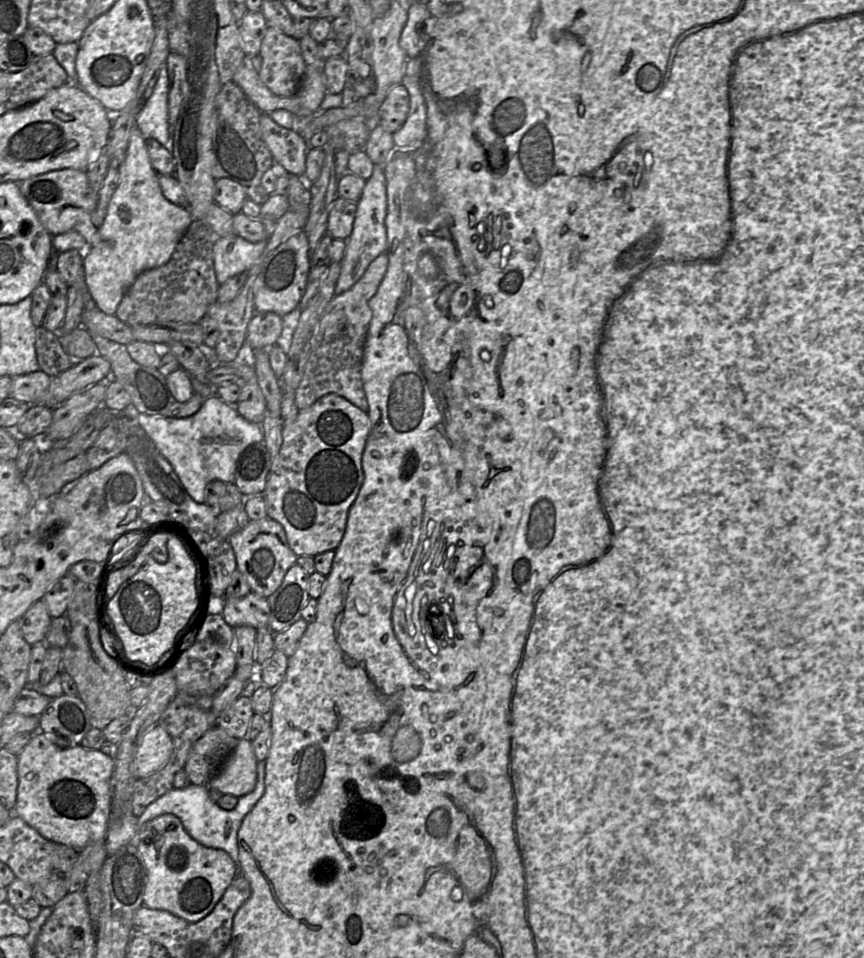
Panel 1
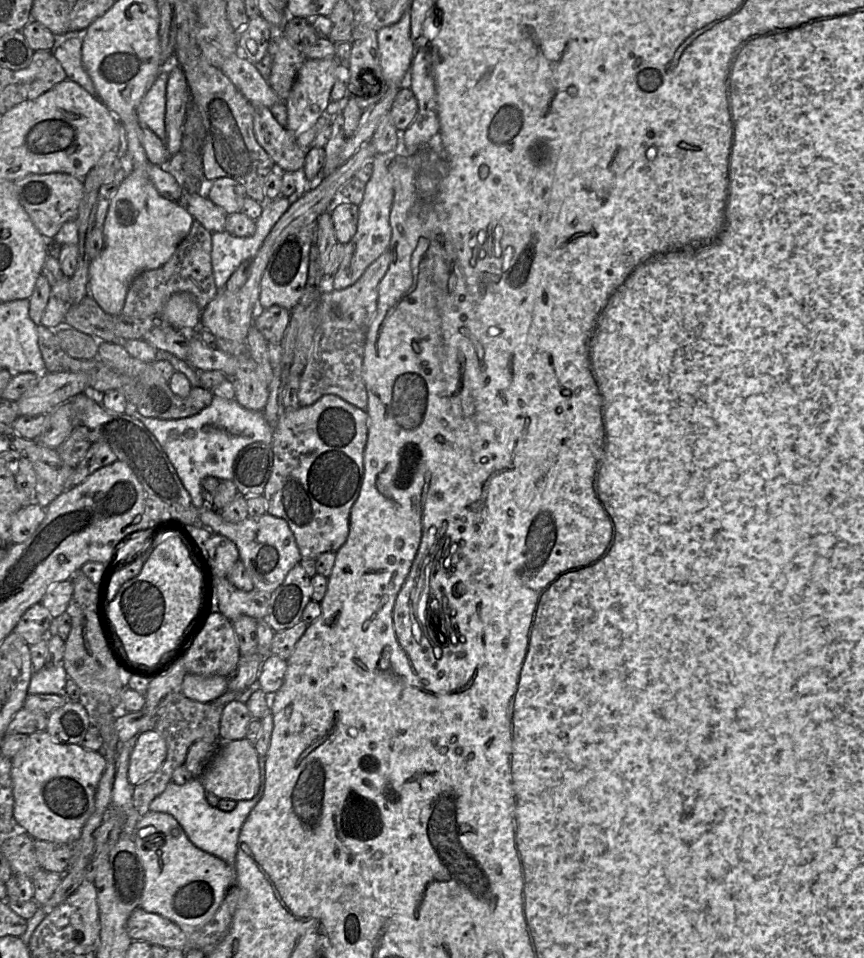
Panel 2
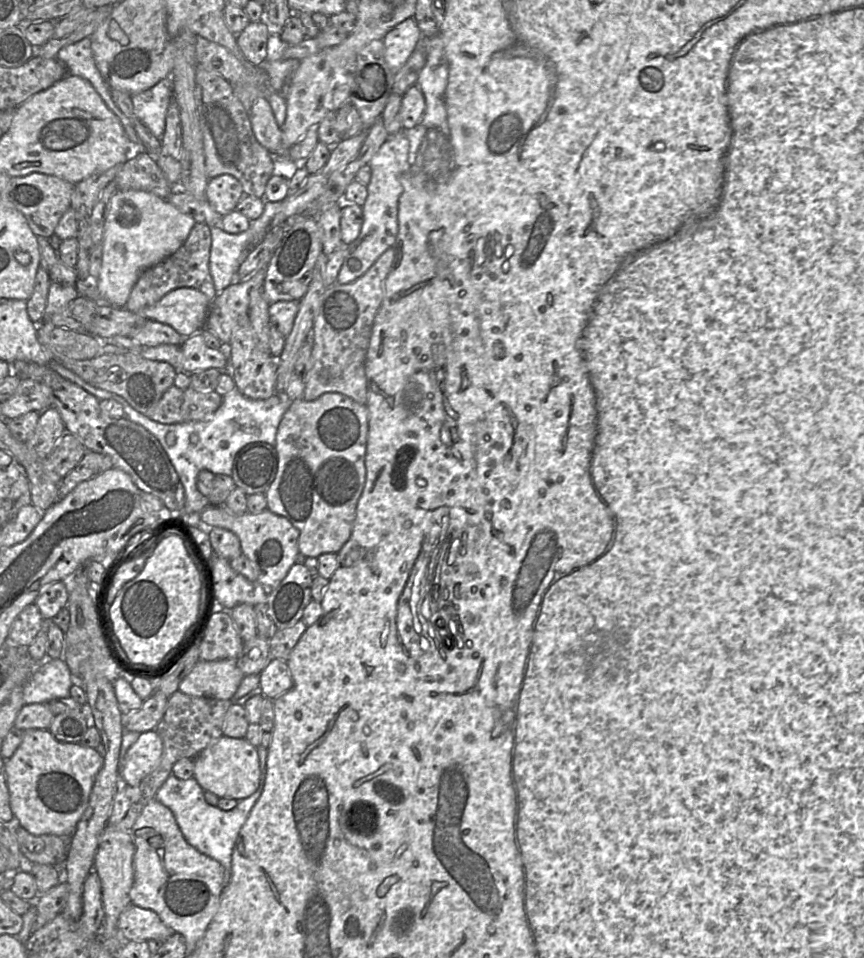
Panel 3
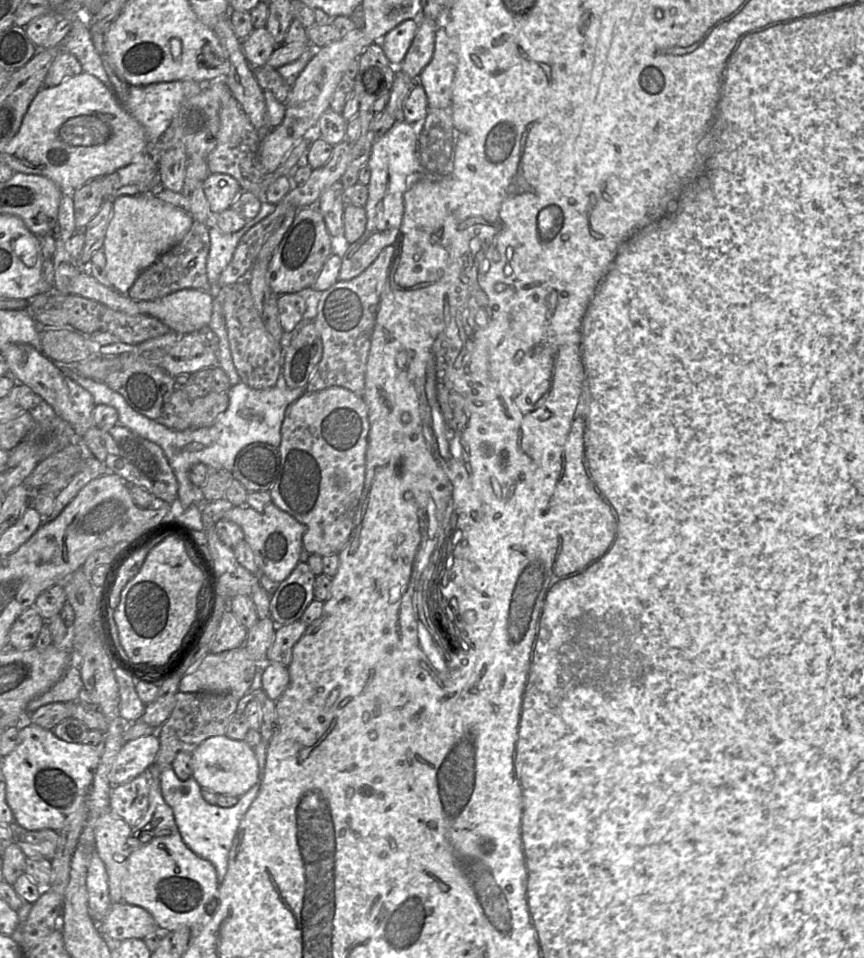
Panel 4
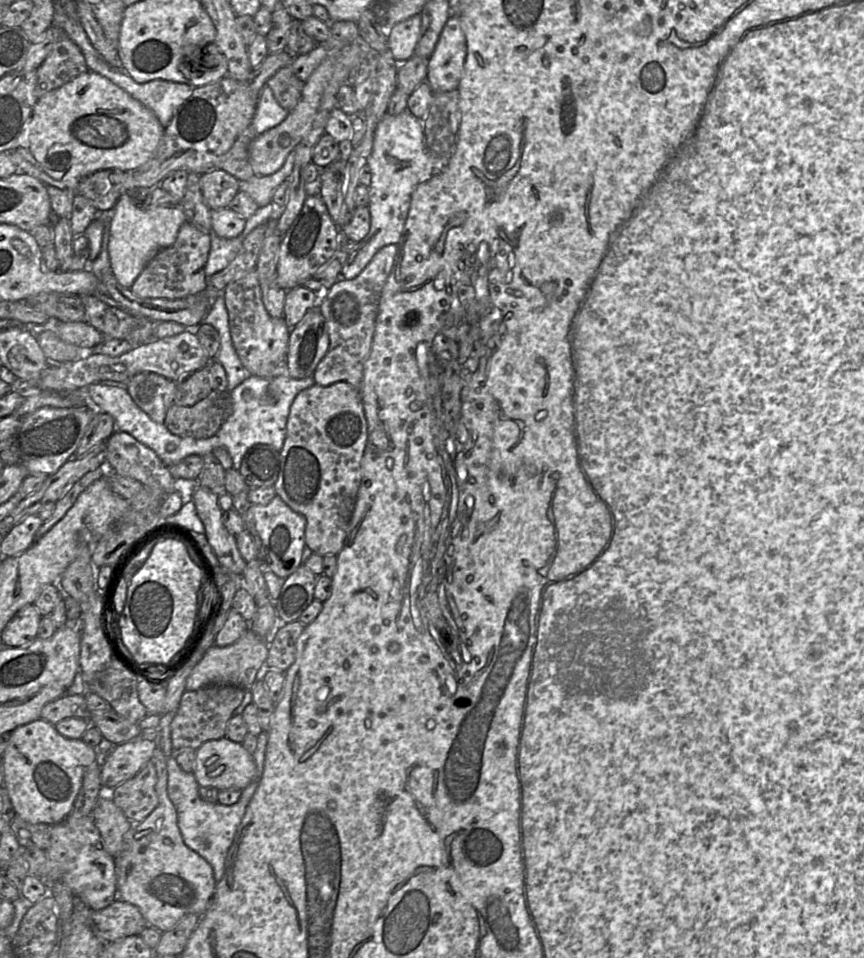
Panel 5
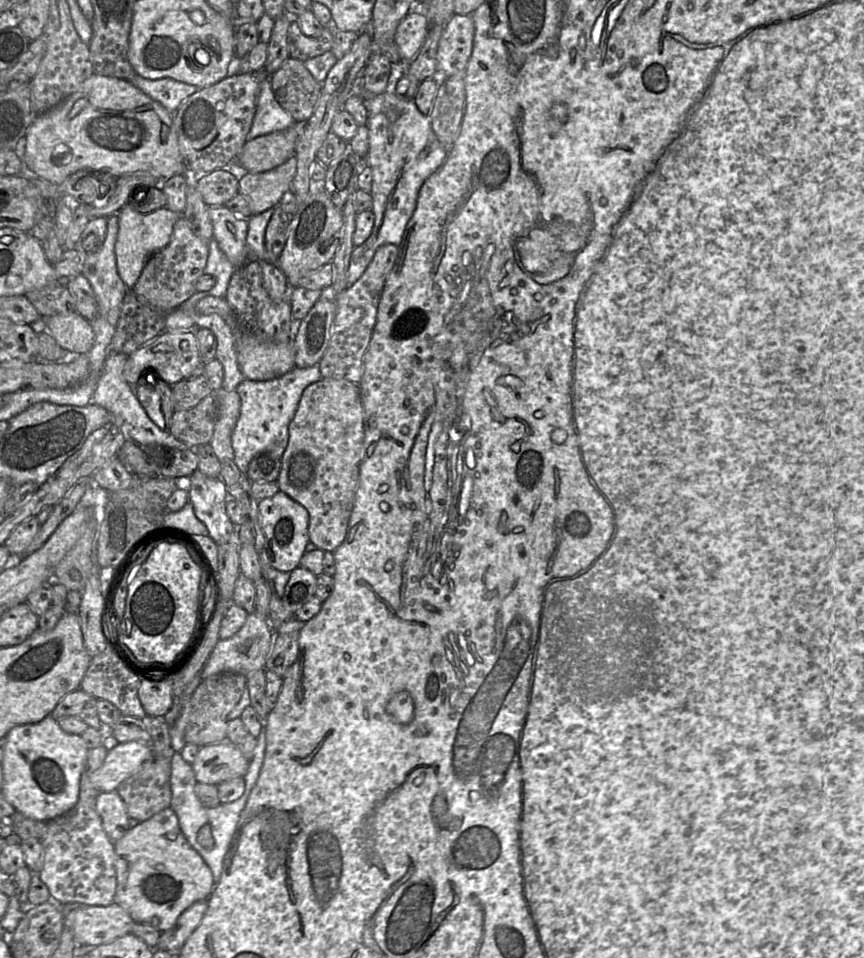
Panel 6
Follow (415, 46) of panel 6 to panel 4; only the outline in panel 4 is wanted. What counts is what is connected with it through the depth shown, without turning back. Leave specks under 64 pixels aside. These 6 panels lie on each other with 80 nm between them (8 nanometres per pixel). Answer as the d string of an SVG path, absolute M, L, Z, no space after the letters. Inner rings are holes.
M408 19L393 28L381 39L385 55L393 66L397 67L403 62L416 36L418 27L417 19Z

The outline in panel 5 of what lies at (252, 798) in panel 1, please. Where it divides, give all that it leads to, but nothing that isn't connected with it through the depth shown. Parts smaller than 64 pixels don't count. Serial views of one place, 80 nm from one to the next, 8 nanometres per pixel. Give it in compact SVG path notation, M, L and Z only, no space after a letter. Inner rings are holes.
M169 712L160 715L160 724L157 728L157 746L161 748L167 760L167 794L173 803L177 812L178 827L184 844L191 850L203 857L213 868L214 879L218 883L225 871L225 861L228 850L233 843L237 829L246 812L246 808L254 795L263 771L265 762L266 746L268 741L268 732L261 731L257 736L257 746L253 753L253 759L256 765L256 772L252 782L242 790L240 799L233 805L223 805L220 803L205 802L199 795L199 785L192 772L188 773L181 769L176 761L176 753L173 750L170 737L170 724L175 712Z

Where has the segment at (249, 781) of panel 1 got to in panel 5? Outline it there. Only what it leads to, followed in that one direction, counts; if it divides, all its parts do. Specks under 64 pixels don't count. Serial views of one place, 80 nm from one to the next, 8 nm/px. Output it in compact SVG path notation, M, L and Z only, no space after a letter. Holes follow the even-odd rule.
M226 736L204 742L196 749L193 774L199 786L220 790L245 789L253 780L256 765L253 755L241 743L231 741Z

